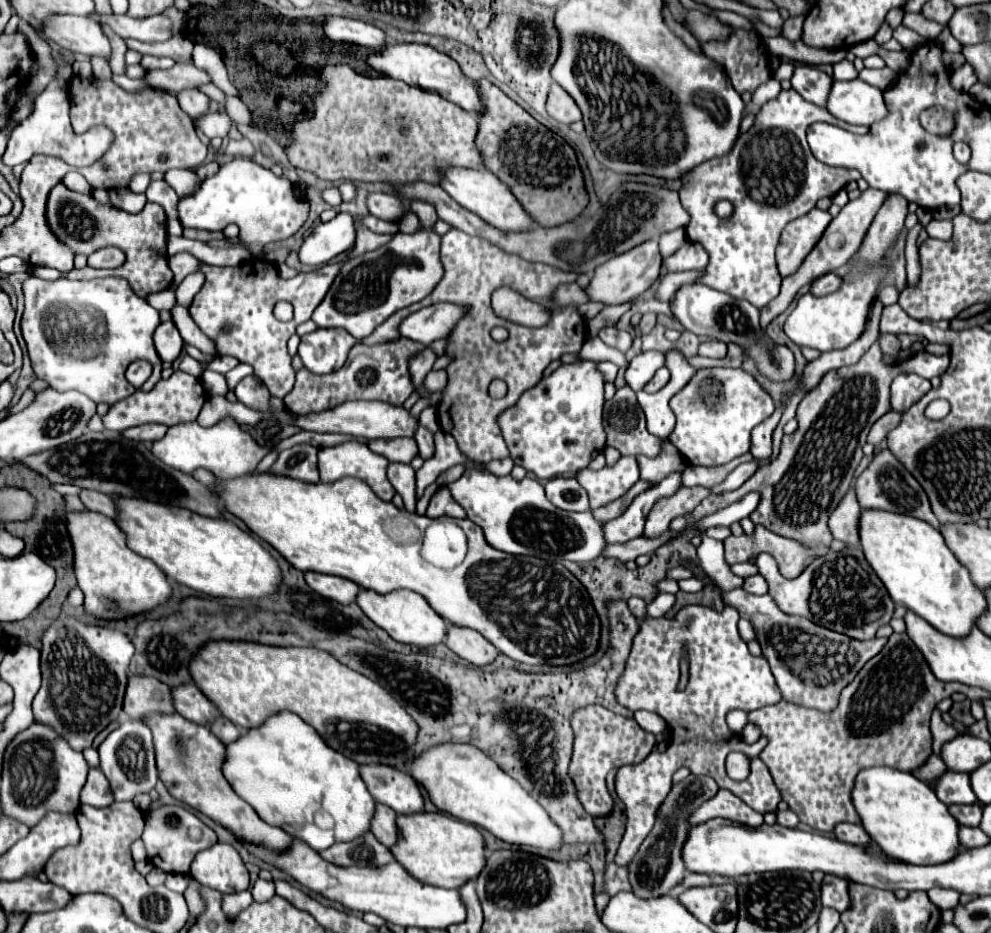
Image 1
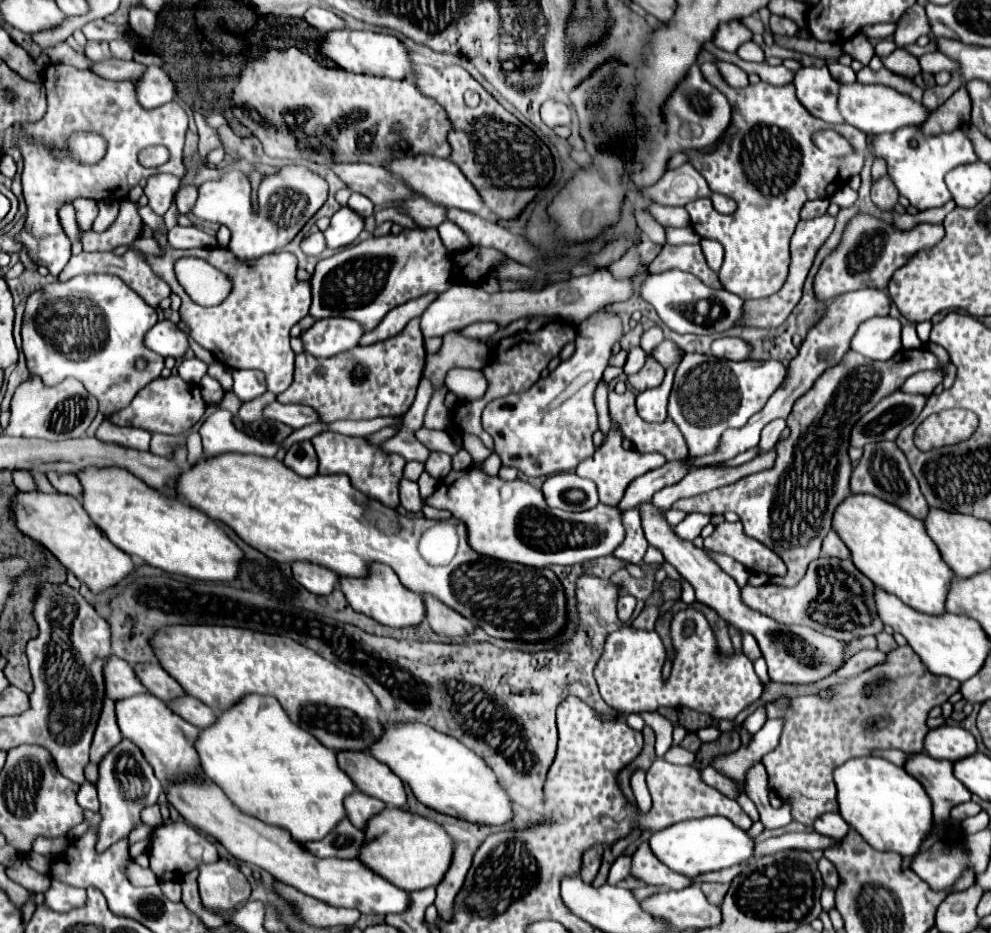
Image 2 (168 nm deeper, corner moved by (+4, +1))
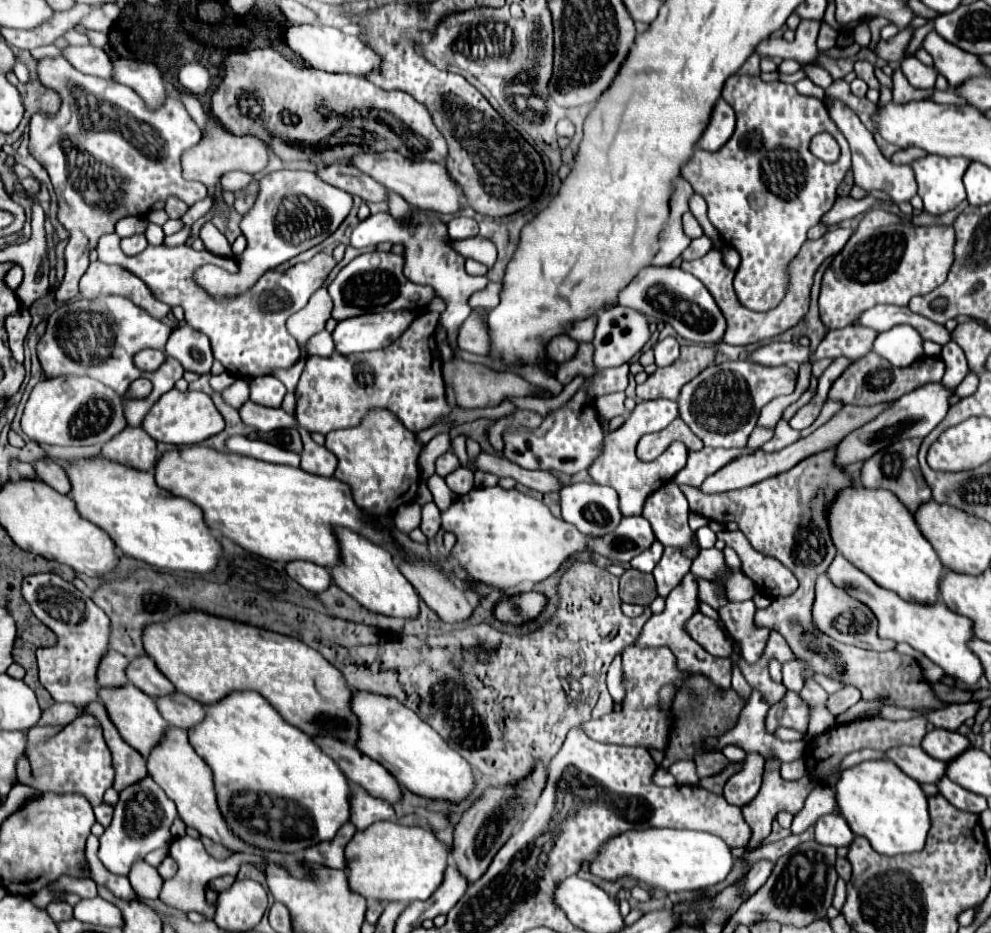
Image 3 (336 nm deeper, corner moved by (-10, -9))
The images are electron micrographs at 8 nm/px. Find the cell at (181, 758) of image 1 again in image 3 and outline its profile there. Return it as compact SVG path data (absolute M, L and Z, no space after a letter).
M126 683L122 687L110 687L110 689L98 689L98 699L104 703L110 721L114 723L114 727L118 729L120 737L132 745L134 749L138 749L144 757L146 753L150 753L150 747L160 739L160 735L164 733L164 729L168 727L168 723L160 717L156 703L152 697L148 697L146 693L142 693L140 689L136 689L134 685Z

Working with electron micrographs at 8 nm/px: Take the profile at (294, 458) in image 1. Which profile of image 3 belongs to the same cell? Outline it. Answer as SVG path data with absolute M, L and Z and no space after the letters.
M301 426L296 428L301 435L303 441L302 451L302 469L306 473L314 473L314 475L322 475L322 477L332 477L336 471L336 455L330 453L326 447L318 445L312 441L310 431L306 431Z

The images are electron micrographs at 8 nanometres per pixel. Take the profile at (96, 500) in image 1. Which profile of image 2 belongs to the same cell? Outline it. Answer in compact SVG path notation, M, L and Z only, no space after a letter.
M50 475L48 479L58 489L58 493L82 499L82 485L76 475Z

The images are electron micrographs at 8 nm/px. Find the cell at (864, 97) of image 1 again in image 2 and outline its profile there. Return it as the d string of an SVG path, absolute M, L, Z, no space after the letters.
M842 83L838 91L838 109L844 117L846 123L852 127L868 133L868 135L878 135L878 133L892 133L898 127L904 125L918 125L924 123L928 117L928 109L922 103L916 103L908 95L902 95L890 87L884 85L864 85L864 83Z

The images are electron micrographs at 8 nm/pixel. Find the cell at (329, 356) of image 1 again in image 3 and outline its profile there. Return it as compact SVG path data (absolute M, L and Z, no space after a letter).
M386 311L386 313L364 313L338 321L332 337L336 351L342 355L374 351L394 343L414 321L412 311Z

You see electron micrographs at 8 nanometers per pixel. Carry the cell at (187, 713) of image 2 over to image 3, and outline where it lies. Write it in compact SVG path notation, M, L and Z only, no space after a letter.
M180 691L162 695L156 699L156 707L160 711L160 715L174 727L182 727L182 729L190 729L196 723L202 721L204 717L204 705L200 705L198 701L186 697Z

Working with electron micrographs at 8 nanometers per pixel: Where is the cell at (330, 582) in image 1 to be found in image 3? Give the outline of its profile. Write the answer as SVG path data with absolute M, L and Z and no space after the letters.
M290 561L286 563L286 573L290 573L294 581L298 581L312 593L322 593L332 583L328 569L322 565L314 565L312 561Z

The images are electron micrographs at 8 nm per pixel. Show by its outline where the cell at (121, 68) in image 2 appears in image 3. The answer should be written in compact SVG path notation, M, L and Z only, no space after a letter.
M68 45L62 49L62 57L70 61L78 71L96 75L102 79L112 77L112 67L110 67L110 57L106 51L92 47L92 45Z

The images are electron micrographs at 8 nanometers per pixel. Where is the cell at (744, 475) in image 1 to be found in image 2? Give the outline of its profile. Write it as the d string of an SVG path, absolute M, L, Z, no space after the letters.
M774 419L772 423L768 423L762 429L762 439L760 439L760 445L758 445L760 453L768 453L776 445L776 441L780 439L780 433L782 433L784 427L786 427L786 419Z

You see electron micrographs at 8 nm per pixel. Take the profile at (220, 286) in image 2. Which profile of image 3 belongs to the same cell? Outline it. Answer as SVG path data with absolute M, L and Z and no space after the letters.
M274 171L260 179L260 191L254 207L244 215L240 229L248 239L248 247L236 257L238 273L230 275L214 265L206 265L196 271L196 281L218 301L230 299L242 293L258 281L266 271L280 263L320 245L328 239L352 209L352 195L326 185L312 171Z

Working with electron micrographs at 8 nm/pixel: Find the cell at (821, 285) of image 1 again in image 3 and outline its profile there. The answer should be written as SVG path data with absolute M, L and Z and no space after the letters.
M870 209L864 219L860 221L858 229L848 239L846 247L834 257L830 267L824 271L822 287L820 287L820 321L828 329L842 329L854 325L860 315L878 305L878 303L892 303L892 305L908 305L908 301L916 295L926 295L934 291L938 285L946 281L950 271L950 261L954 259L954 229L948 225L932 225L920 227L904 217L884 211L884 209Z

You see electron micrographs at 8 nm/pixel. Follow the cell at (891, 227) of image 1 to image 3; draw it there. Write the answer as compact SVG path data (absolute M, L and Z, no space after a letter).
M832 101L832 103L830 103L830 107L828 107L828 113L830 113L832 121L838 125L838 129L842 131L842 135L844 135L844 137L848 139L848 143L850 143L850 149L852 149L852 169L854 169L854 183L856 183L856 185L860 185L860 187L862 187L862 189L866 189L866 191L880 189L880 191L888 193L888 195L894 199L894 203L910 201L910 199L916 195L916 177L914 177L912 167L910 167L910 165L894 165L892 161L888 161L888 159L880 153L880 149L878 149L878 145L876 145L876 141L874 141L872 133L862 125L862 121L856 117L856 113L854 113L854 111L850 111L842 101Z

